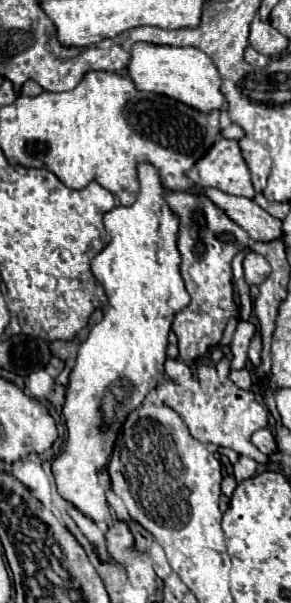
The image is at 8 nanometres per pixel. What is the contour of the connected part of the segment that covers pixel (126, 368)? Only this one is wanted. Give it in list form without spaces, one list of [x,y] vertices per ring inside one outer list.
[[[141,161],[137,173],[141,183],[137,201],[129,207],[113,207],[103,217],[111,241],[93,257],[91,271],[97,281],[101,281],[113,315],[103,317],[79,347],[63,405],[67,447],[53,461],[59,495],[99,521],[109,519],[105,501],[109,475],[105,467],[115,437],[127,415],[163,377],[167,335],[173,317],[183,311],[191,299],[179,271],[179,217],[165,201],[165,187],[159,171],[149,161]]]

